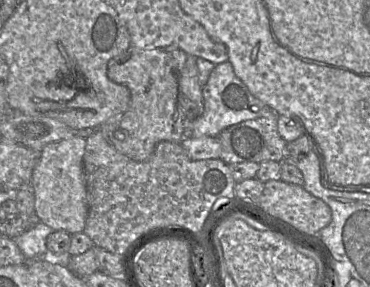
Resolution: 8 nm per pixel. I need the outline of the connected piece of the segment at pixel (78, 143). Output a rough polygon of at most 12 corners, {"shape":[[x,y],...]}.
{"shape":[[86,138],[48,143],[31,185],[35,214],[83,232],[88,215]]}

